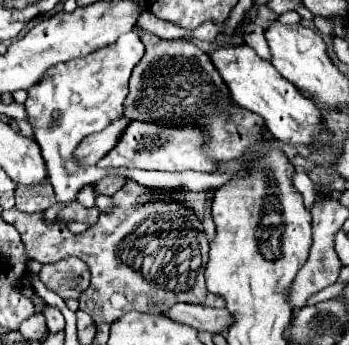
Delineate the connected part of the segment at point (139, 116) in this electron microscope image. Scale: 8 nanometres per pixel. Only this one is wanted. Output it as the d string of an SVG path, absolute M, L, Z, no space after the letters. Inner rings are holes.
M141 31L141 41L145 45L145 55L131 73L129 93L123 103L127 119L145 121L145 123L171 123L171 125L197 127L205 135L203 153L215 161L235 161L239 159L239 155L255 147L255 143L263 137L263 119L247 111L245 107L239 107L231 99L231 93L227 91L223 77L219 75L219 71L215 71L215 65L211 63L205 51L201 51L195 43L187 39L171 39L171 41L159 39L149 31Z

